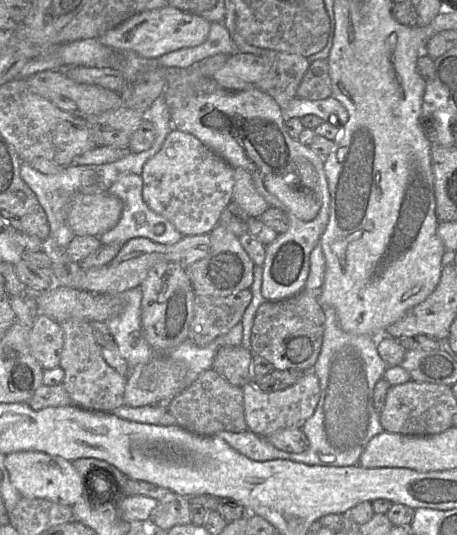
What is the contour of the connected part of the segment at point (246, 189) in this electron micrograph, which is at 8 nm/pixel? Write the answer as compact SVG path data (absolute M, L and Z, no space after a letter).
M235 168L232 202L237 203L250 218L258 218L270 205L258 192L251 174L242 169Z

